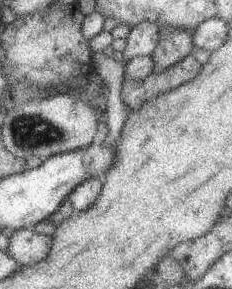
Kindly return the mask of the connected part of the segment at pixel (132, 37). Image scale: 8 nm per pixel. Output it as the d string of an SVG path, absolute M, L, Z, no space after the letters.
M149 21L137 24L131 28L127 40L123 60L127 62L136 57L151 56L161 40L161 25Z

